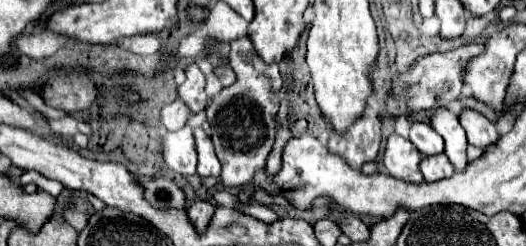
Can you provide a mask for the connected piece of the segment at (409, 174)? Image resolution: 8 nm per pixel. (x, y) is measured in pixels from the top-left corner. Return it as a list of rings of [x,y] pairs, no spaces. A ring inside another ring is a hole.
[[[391,133],[387,139],[387,147],[383,153],[383,167],[385,171],[401,181],[409,183],[421,183],[423,175],[419,171],[421,153],[413,143],[397,133]]]

